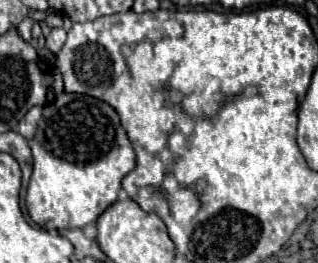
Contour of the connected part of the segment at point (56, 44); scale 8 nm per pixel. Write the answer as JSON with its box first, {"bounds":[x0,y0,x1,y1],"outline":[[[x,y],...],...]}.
{"bounds":[47,28,67,54],"outline":[[[53,28],[51,34],[47,36],[47,48],[49,48],[53,54],[57,54],[57,52],[61,50],[61,46],[65,44],[65,38],[67,38],[65,28]]]}

